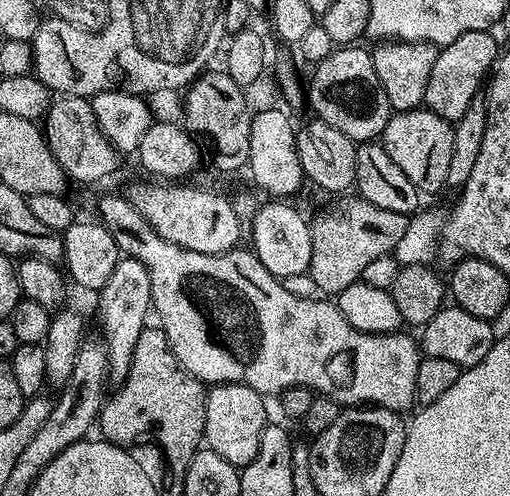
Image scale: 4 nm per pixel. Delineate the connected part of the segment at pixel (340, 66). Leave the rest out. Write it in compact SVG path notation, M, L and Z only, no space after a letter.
M338 46L313 71L314 77L308 85L308 108L314 111L311 113L328 122L328 126L336 126L340 134L348 134L352 141L377 141L384 126L388 126L392 109L380 78L376 78L373 55L362 46Z

